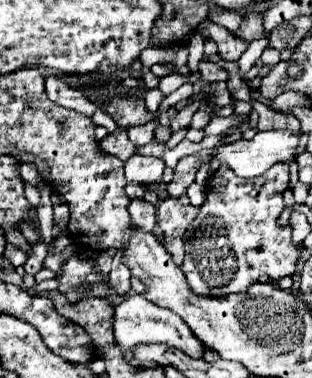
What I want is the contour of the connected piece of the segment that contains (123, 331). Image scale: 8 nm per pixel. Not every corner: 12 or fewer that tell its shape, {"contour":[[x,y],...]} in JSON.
{"contour":[[131,295],[115,305],[123,351],[163,343],[201,359],[203,343],[179,315]]}

